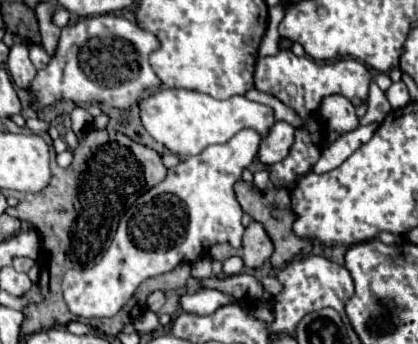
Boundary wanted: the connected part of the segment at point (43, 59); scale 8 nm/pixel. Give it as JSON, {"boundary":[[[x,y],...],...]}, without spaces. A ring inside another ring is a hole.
{"boundary":[[[33,45],[29,49],[29,55],[31,55],[31,61],[33,61],[35,69],[45,69],[49,65],[49,61],[51,61],[49,53],[43,47],[39,47],[39,45]]]}

